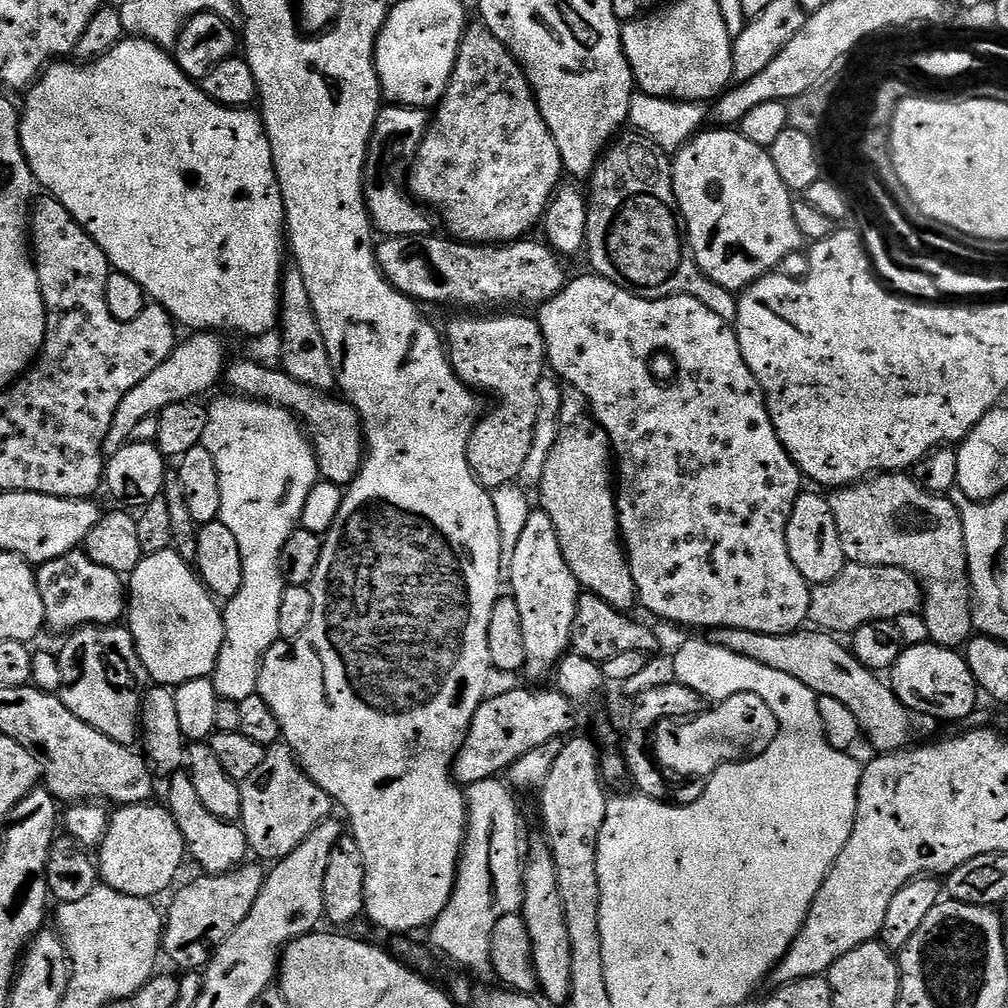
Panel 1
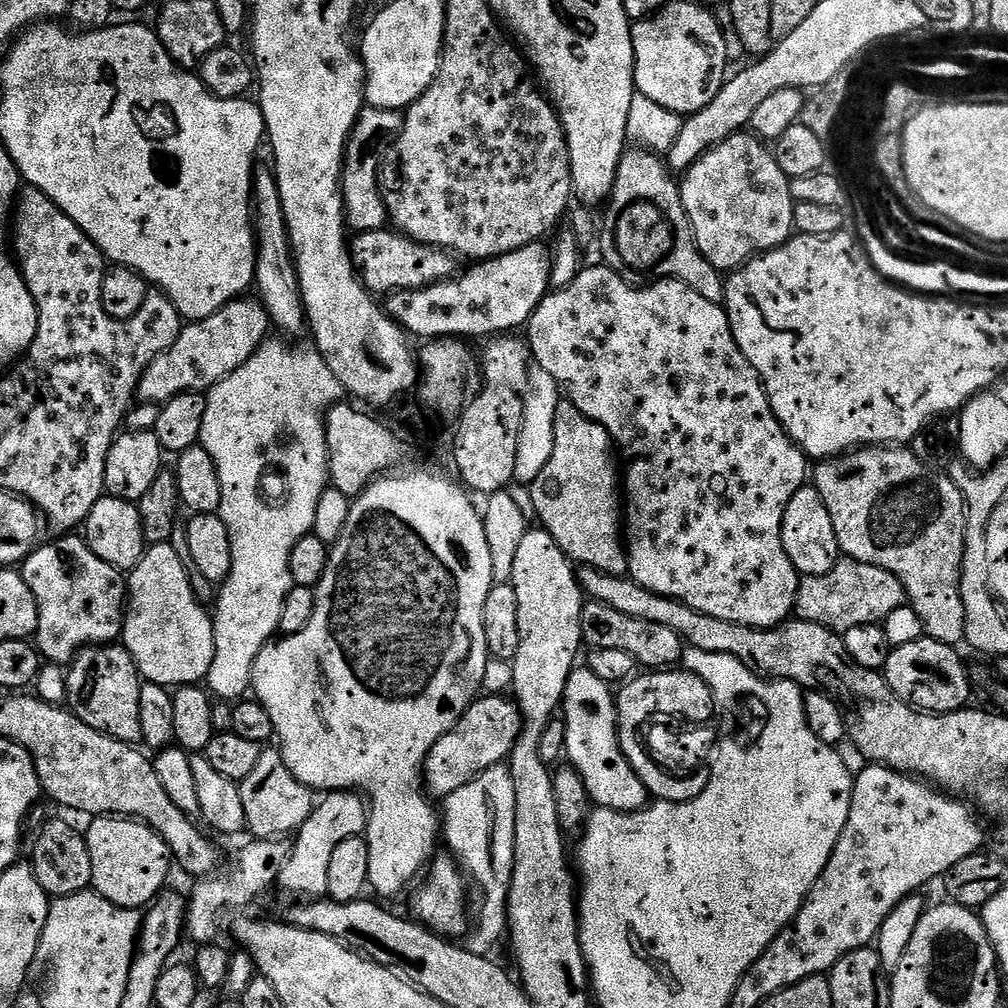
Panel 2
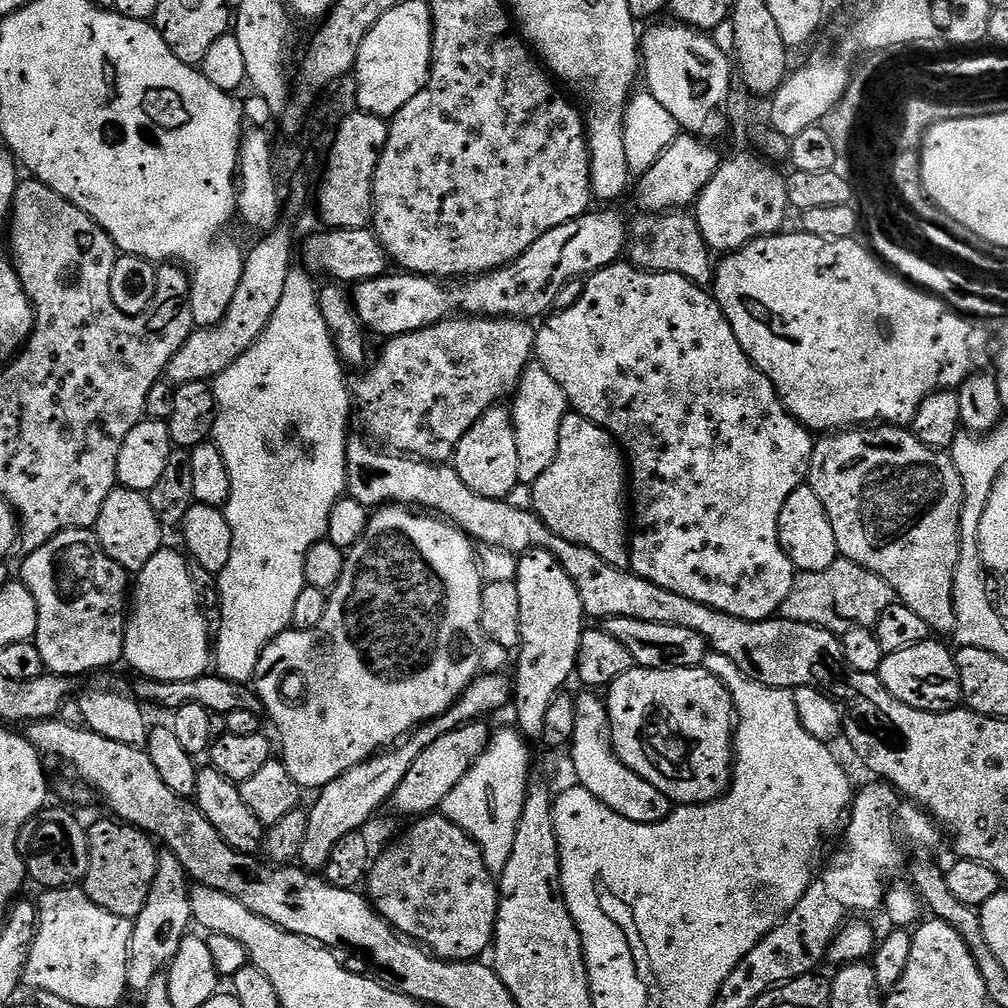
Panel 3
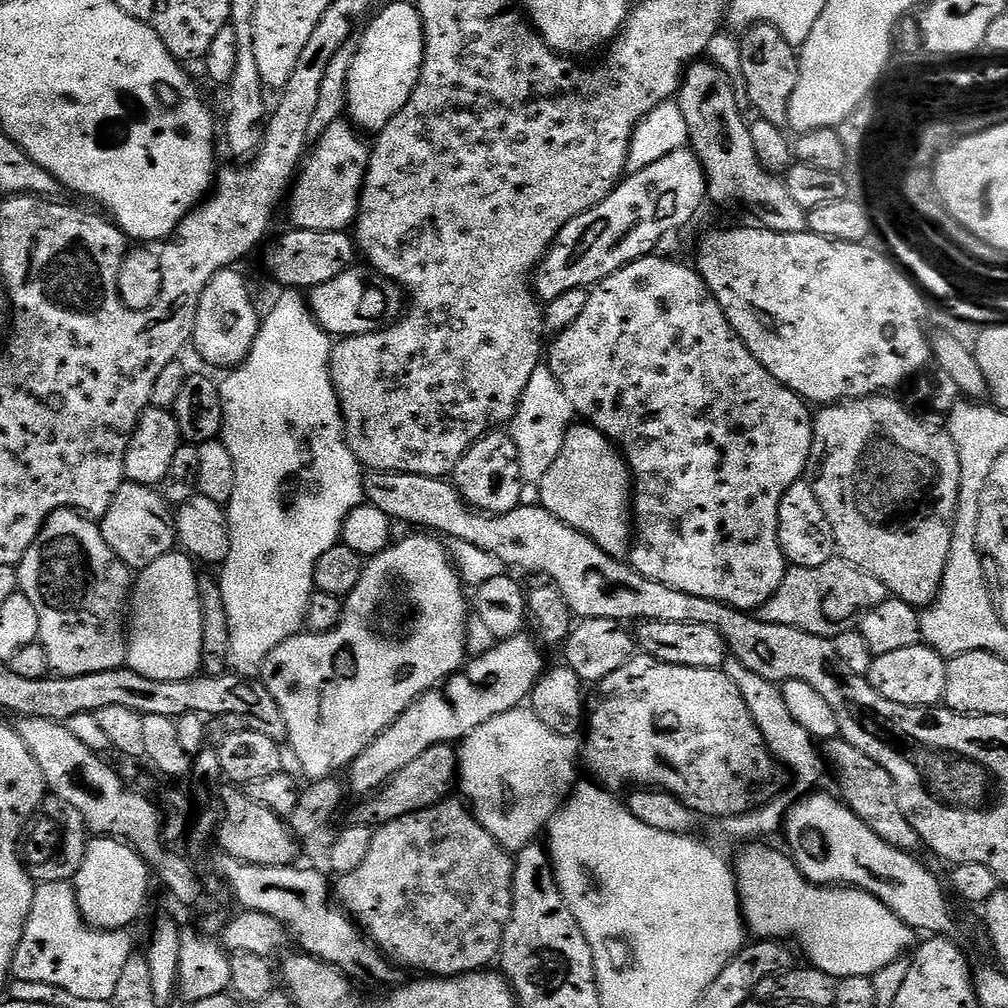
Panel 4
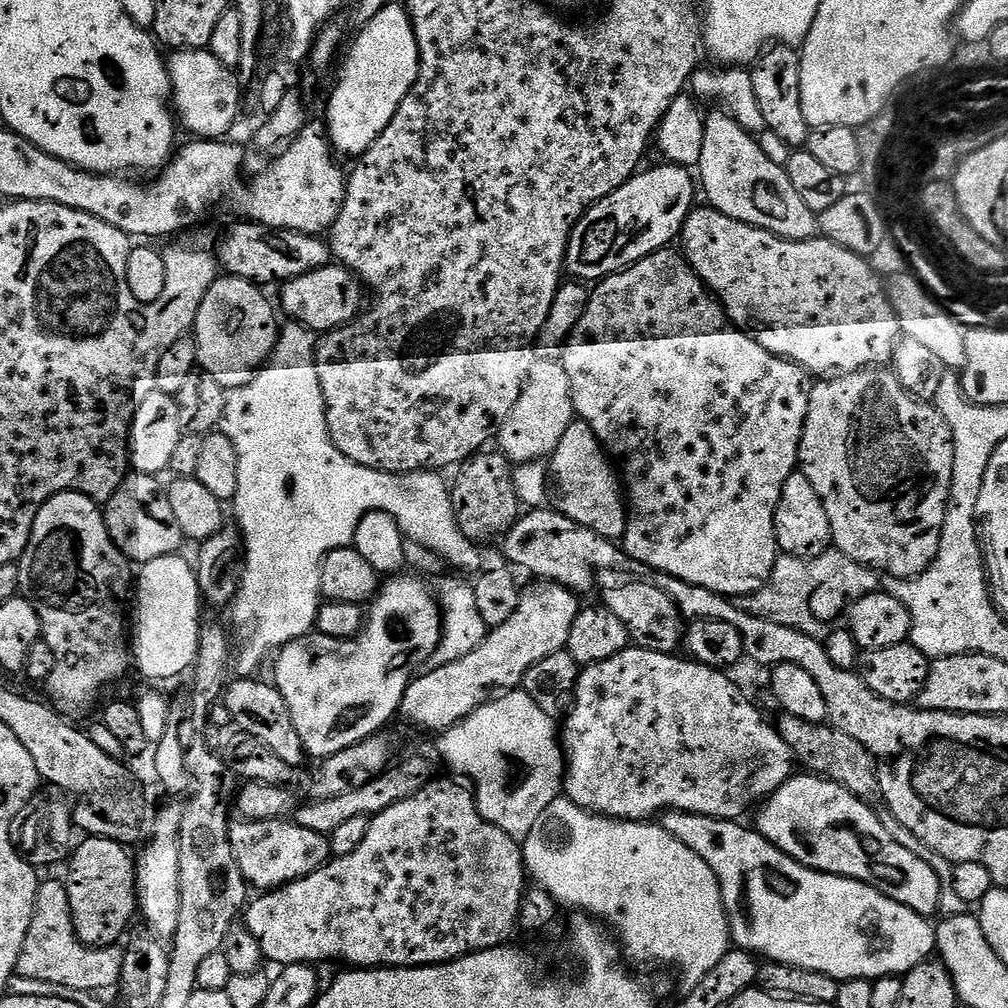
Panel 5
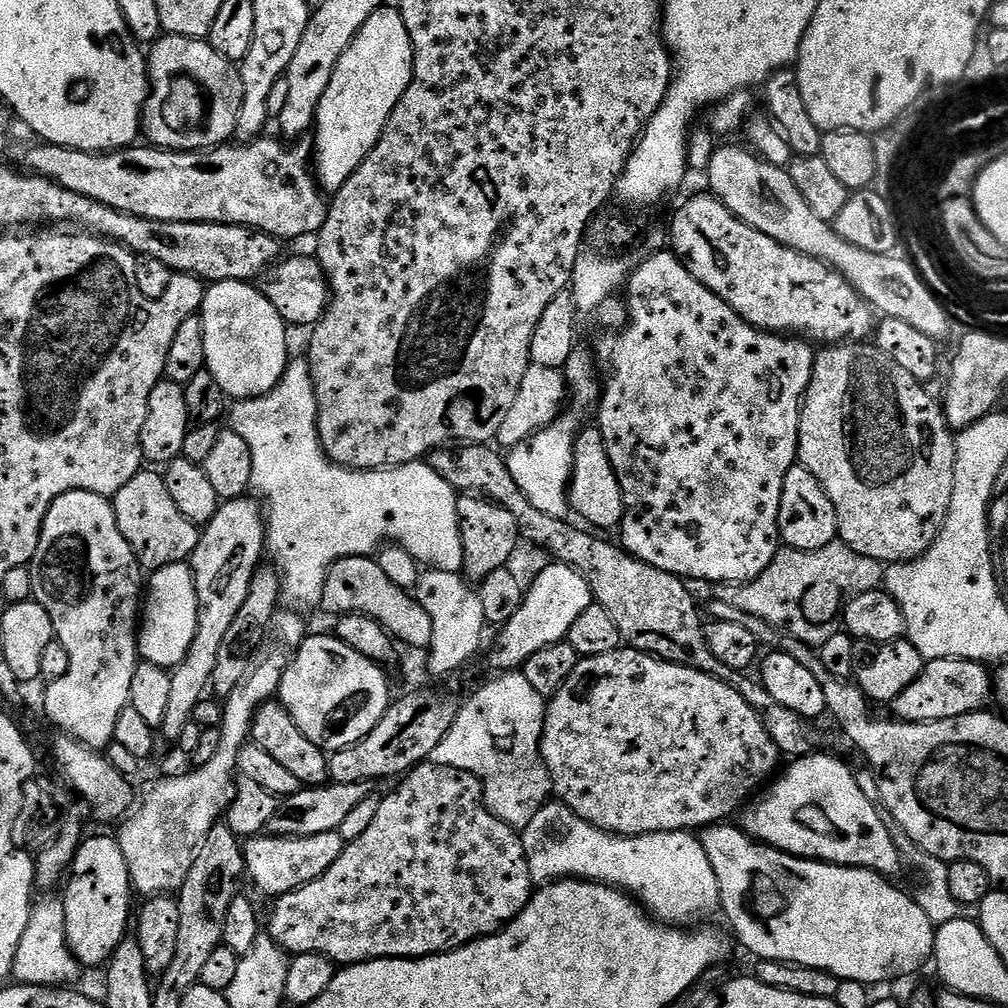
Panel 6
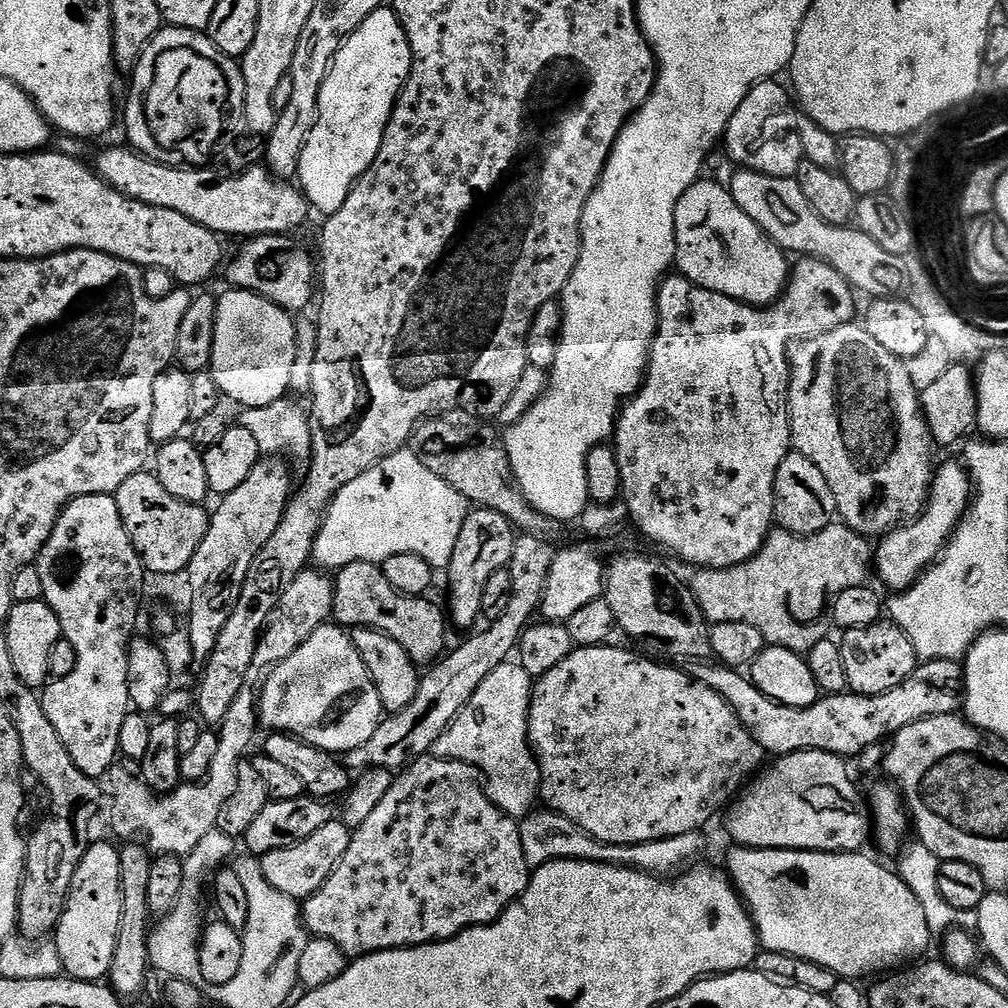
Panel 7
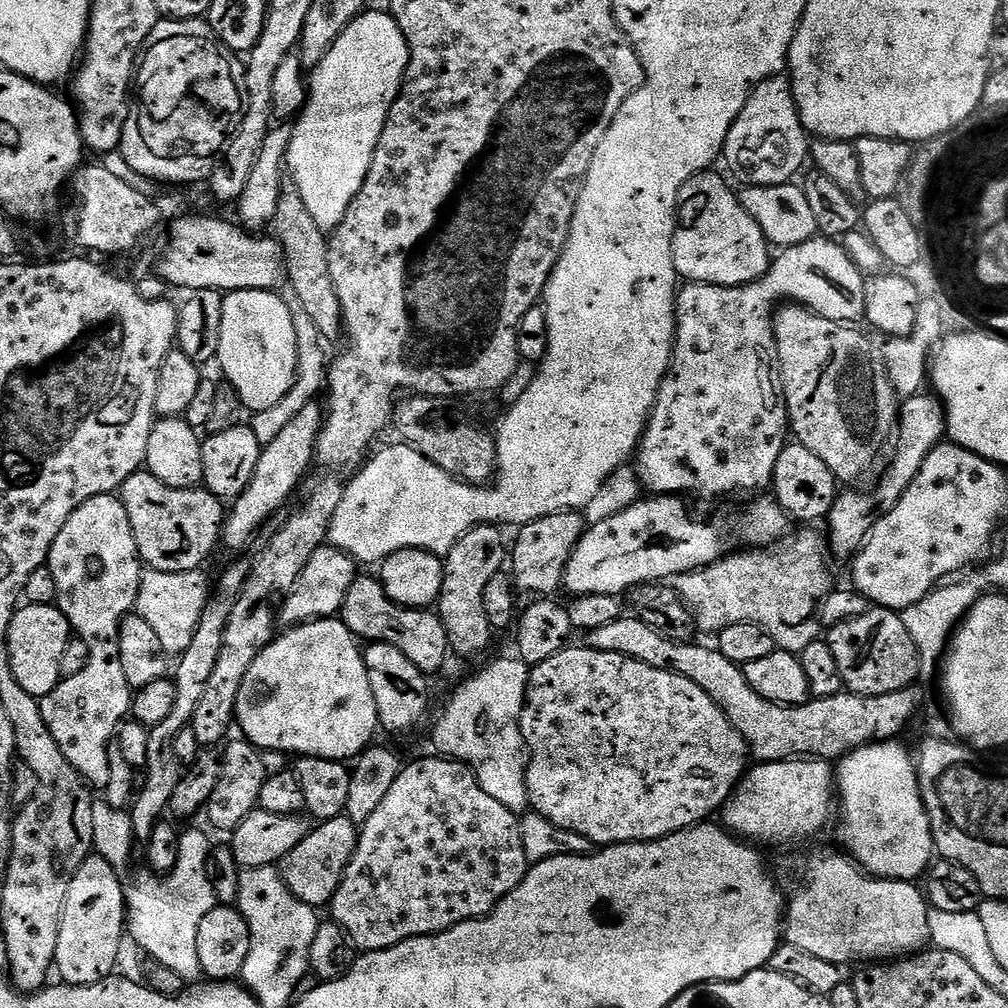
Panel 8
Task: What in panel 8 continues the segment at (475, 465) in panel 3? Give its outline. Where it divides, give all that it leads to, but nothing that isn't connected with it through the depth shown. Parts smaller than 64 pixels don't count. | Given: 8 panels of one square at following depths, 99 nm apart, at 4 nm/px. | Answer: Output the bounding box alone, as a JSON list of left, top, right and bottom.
[434,524,506,660]

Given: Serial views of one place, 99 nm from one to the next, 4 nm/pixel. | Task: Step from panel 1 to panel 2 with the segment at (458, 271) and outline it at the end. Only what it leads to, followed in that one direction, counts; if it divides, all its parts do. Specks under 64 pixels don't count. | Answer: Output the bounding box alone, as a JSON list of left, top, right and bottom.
[350,227,458,298]

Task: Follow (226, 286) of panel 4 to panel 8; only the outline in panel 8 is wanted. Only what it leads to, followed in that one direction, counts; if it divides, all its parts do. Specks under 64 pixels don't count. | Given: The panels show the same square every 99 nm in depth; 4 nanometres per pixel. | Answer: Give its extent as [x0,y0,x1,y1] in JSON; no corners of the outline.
[219,290,298,413]

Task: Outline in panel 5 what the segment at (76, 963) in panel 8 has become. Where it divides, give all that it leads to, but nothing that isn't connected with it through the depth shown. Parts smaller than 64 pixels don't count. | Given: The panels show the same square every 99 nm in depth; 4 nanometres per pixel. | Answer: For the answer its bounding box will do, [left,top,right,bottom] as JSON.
[67,836,138,948]

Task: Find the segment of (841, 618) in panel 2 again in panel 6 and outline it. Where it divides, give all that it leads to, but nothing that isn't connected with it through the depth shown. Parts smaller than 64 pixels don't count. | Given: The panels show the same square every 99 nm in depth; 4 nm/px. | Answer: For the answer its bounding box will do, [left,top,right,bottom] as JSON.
[718,542,885,646]

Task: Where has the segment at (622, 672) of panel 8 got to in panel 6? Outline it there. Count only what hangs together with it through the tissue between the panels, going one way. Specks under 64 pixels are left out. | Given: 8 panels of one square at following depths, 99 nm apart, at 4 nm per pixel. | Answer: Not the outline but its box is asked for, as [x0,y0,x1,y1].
[540,646,782,836]

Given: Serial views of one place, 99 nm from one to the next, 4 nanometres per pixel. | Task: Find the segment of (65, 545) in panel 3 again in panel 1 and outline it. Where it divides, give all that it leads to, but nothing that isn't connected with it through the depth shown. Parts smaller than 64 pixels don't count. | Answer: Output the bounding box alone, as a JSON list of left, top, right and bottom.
[35,550,126,634]

